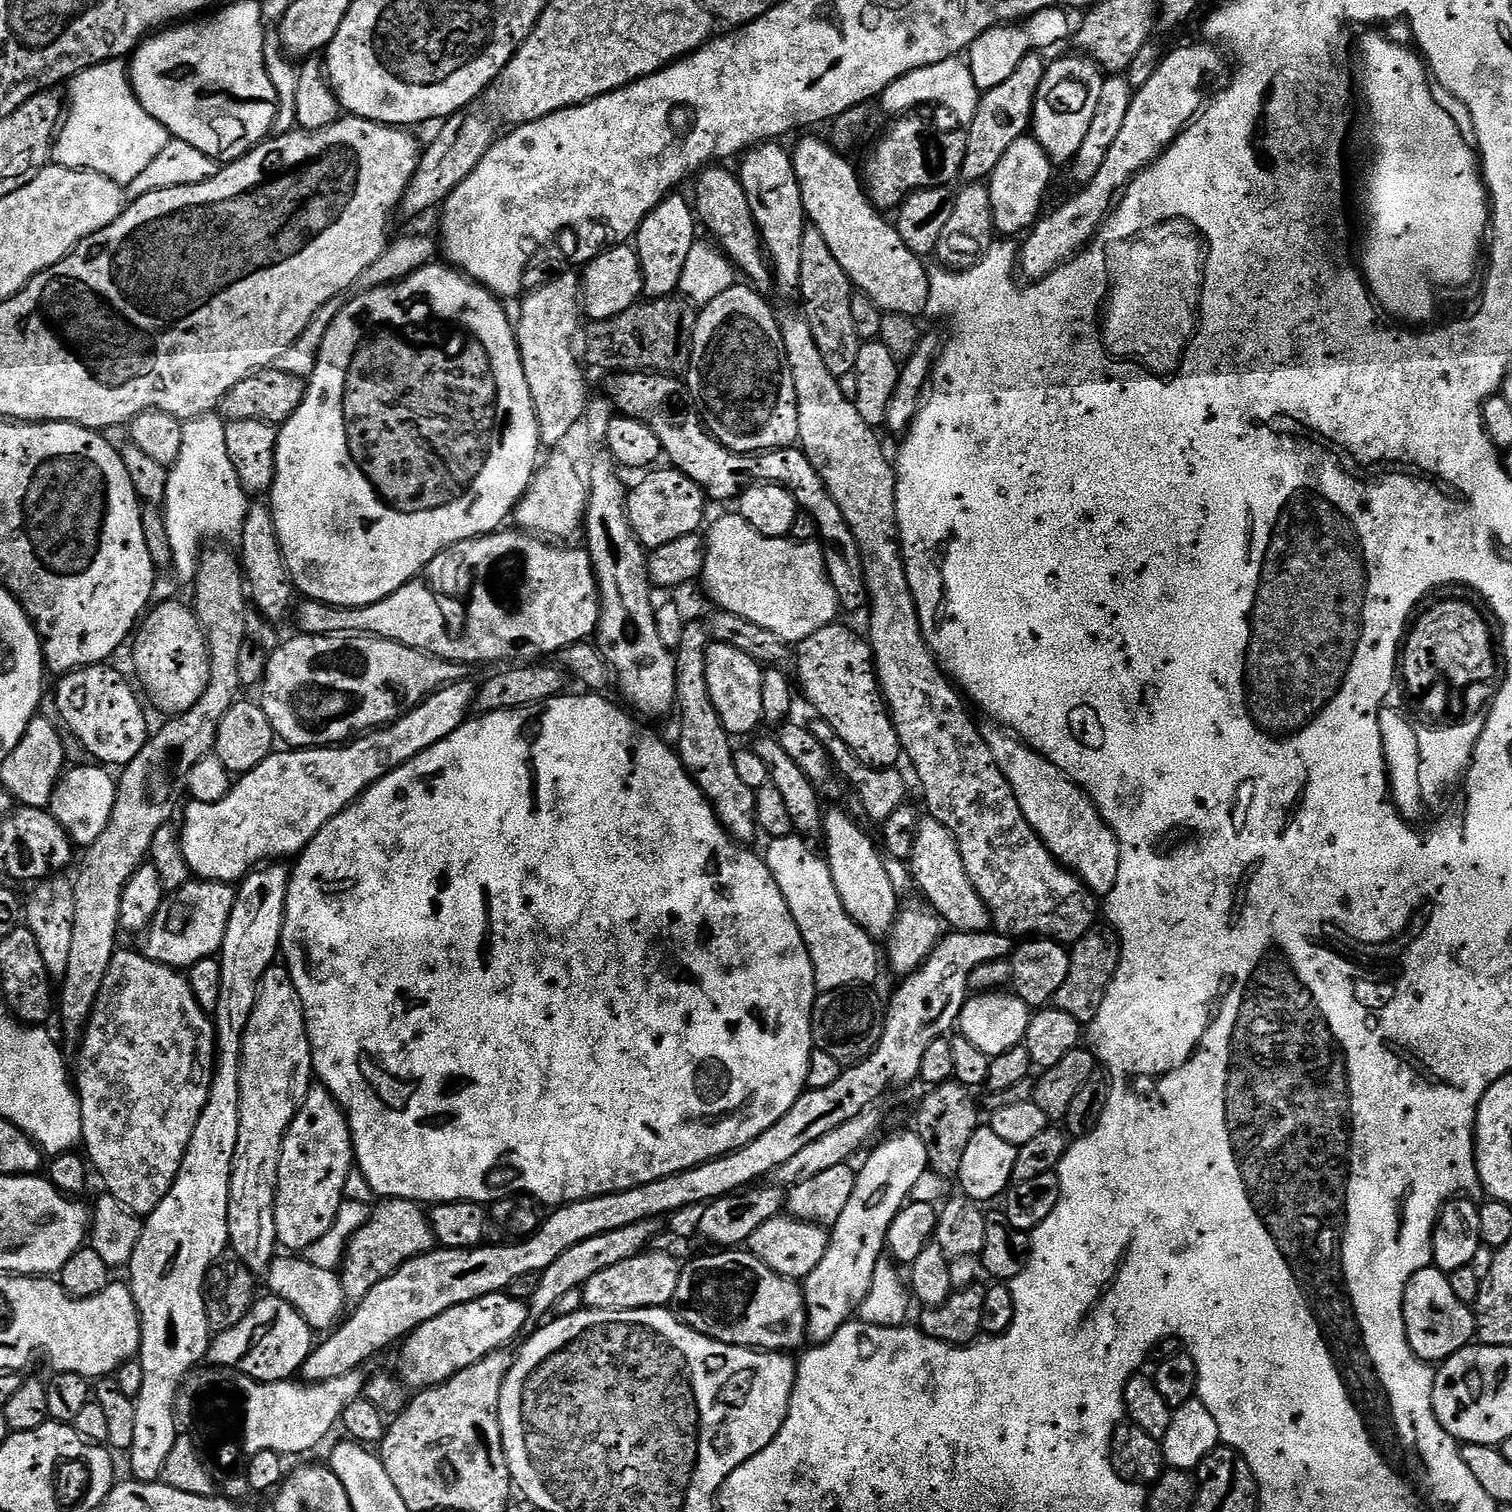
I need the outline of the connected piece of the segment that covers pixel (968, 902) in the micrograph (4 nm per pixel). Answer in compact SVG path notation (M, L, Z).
M921 815L910 869L911 879L920 887L921 894L928 899L927 907L935 912L951 931L978 934L993 927L992 915L986 902L982 902L978 890L974 890L970 882L970 874L966 874L966 862L962 862L962 854L958 850L954 834L946 830L946 826L938 822L938 818Z

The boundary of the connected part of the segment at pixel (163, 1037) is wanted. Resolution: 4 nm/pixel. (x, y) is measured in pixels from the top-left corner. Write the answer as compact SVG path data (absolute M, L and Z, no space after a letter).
M118 950L110 962L110 970L106 974L106 982L102 982L102 994L98 994L98 1002L88 1019L88 1026L84 1030L84 1038L78 1045L80 1057L74 1064L74 1087L80 1098L78 1113L78 1132L84 1135L86 1159L105 1184L107 1195L122 1202L124 1208L130 1209L134 1215L146 1218L160 1203L166 1193L172 1188L178 1178L182 1158L190 1146L190 1138L194 1138L194 1126L198 1126L198 1118L202 1118L202 1110L206 1106L206 1098L210 1094L212 1085L212 1069L216 1066L216 1026L213 1017L198 1006L194 994L188 985L187 975L177 969L167 968L153 960L148 960L139 951L124 952Z

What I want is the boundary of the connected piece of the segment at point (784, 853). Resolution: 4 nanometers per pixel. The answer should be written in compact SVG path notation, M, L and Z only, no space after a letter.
M795 834L771 841L767 845L766 863L774 882L778 882L778 890L782 890L782 898L786 898L794 922L798 922L814 966L816 987L820 992L829 992L851 984L871 985L880 968L876 957L877 941L846 914L827 859L808 844L811 843L805 837Z

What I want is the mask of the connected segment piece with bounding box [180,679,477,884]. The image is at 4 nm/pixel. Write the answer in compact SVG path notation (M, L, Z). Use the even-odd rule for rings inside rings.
M463 679L456 684L447 684L445 688L427 696L419 706L400 717L396 723L361 735L343 746L273 751L261 764L254 766L252 772L243 773L233 783L226 798L213 804L192 800L184 812L180 841L182 854L186 854L186 862L193 877L232 884L243 880L249 872L265 862L280 862L285 859L283 856L299 857L305 846L318 834L318 830L322 830L322 826L326 826L326 822L334 819L343 808L355 804L371 784L376 784L388 772L410 762L410 758L422 754L430 746L442 742L469 719L477 689L471 688L468 683L467 679Z

